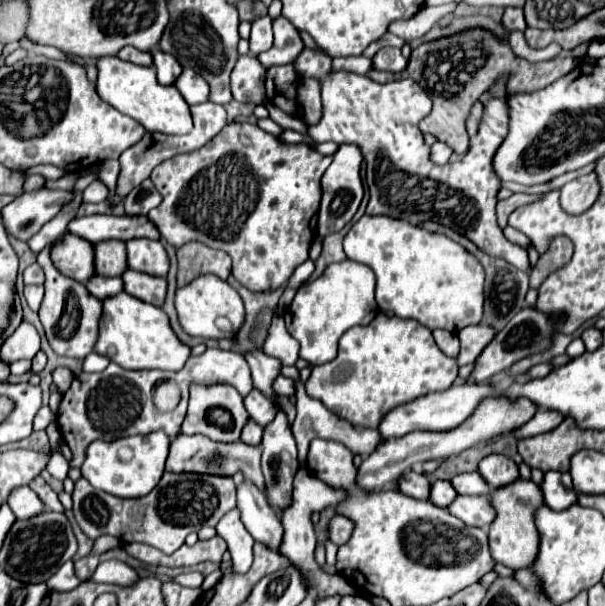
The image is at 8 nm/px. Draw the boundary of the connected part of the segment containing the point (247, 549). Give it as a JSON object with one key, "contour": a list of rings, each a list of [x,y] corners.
{"contour":[[[229,511],[217,525],[217,533],[227,541],[229,553],[233,557],[233,569],[237,573],[245,573],[253,563],[253,543],[255,539],[249,535],[245,525],[239,519],[239,511]]]}

